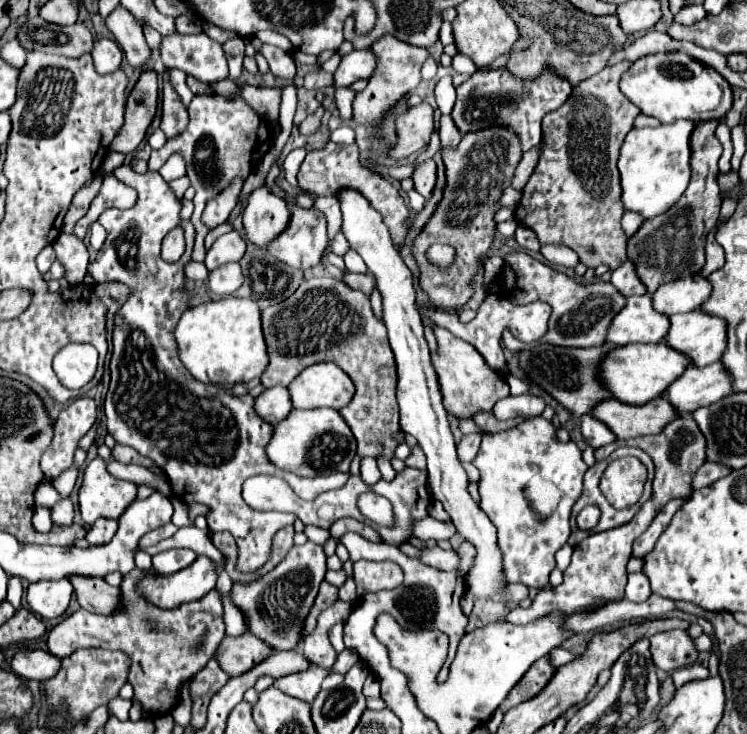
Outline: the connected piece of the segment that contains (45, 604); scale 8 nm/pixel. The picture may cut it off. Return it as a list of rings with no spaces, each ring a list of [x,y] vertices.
[[[67,578],[61,580],[43,580],[27,586],[27,608],[39,614],[41,618],[59,618],[71,600],[73,586]]]

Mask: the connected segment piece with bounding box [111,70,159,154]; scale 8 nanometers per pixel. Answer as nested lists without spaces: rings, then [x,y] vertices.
[[[143,70],[137,84],[127,96],[125,124],[113,138],[111,150],[129,154],[135,152],[143,142],[147,128],[157,112],[157,88],[157,74],[153,70]]]

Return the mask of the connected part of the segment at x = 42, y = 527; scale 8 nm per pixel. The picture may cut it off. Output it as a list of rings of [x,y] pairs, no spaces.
[[[37,506],[35,508],[35,516],[33,516],[33,526],[39,530],[39,532],[47,532],[53,522],[51,522],[51,508],[45,508],[45,506]]]

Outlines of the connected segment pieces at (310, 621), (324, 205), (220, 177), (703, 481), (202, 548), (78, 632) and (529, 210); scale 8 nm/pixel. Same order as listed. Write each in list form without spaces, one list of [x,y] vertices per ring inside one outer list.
[[[321,582],[321,588],[319,588],[319,594],[317,594],[317,598],[315,598],[315,604],[313,604],[313,608],[311,608],[311,612],[309,612],[309,616],[305,618],[305,628],[301,630],[301,634],[303,636],[307,636],[309,632],[313,632],[313,628],[315,628],[315,622],[317,622],[317,616],[325,610],[325,608],[329,608],[329,606],[333,606],[335,604],[335,600],[339,598],[339,588],[337,586],[333,586],[333,584],[329,584],[329,582]]]
[[[333,196],[315,198],[315,208],[325,214],[327,224],[329,224],[329,238],[333,238],[335,232],[339,232],[339,228],[341,228],[341,212],[339,212],[337,200]]]
[[[219,94],[213,96],[193,96],[189,104],[189,124],[181,136],[175,136],[173,140],[167,140],[161,150],[153,150],[148,161],[149,171],[158,171],[161,164],[165,164],[167,156],[173,152],[181,152],[187,162],[187,176],[191,178],[191,186],[195,188],[195,212],[191,216],[191,222],[197,230],[195,236],[195,250],[193,260],[203,262],[205,260],[205,236],[209,228],[201,222],[203,208],[209,198],[217,196],[223,188],[227,188],[235,176],[247,178],[253,170],[253,166],[263,158],[263,154],[269,150],[267,142],[259,142],[257,136],[271,136],[271,130],[267,124],[255,114],[253,108],[247,106],[245,100],[239,96],[225,98]]]
[[[705,462],[705,464],[697,470],[697,476],[693,476],[693,490],[705,488],[705,486],[713,484],[715,480],[719,480],[721,476],[727,476],[729,472],[731,472],[729,468],[723,468],[723,466],[719,466],[719,464]]]
[[[181,528],[177,530],[175,536],[171,536],[169,540],[163,540],[163,544],[159,546],[153,546],[153,548],[145,548],[145,552],[149,552],[151,556],[161,552],[161,550],[167,550],[167,548],[181,548],[181,546],[187,546],[191,548],[193,552],[197,554],[205,554],[209,558],[215,558],[215,562],[221,562],[223,564],[223,556],[221,552],[213,546],[211,542],[211,532],[209,530],[199,530],[199,528]]]
[[[133,568],[133,572],[123,576],[119,586],[121,606],[113,614],[99,616],[79,608],[51,628],[47,644],[49,652],[57,658],[67,658],[75,650],[91,646],[125,652],[131,658],[127,682],[133,686],[133,698],[153,716],[163,716],[177,706],[181,686],[209,662],[217,650],[217,644],[221,644],[225,636],[225,624],[221,622],[223,606],[219,594],[211,590],[201,600],[183,604],[177,610],[161,610],[157,606],[153,608],[153,604],[147,604],[147,600],[137,596],[135,580],[141,574],[143,570]]]
[[[629,64],[605,66],[597,76],[577,84],[565,100],[565,104],[543,118],[543,144],[539,152],[539,162],[523,188],[523,198],[515,210],[515,220],[531,228],[541,244],[563,244],[573,248],[587,268],[597,268],[599,264],[609,266],[609,270],[619,268],[625,260],[627,236],[621,228],[621,216],[625,212],[621,204],[621,182],[617,172],[617,158],[627,132],[633,128],[633,120],[641,110],[623,96],[619,90],[619,80],[627,72]]]

